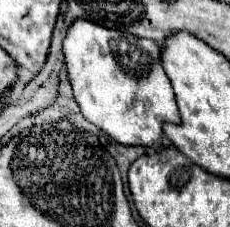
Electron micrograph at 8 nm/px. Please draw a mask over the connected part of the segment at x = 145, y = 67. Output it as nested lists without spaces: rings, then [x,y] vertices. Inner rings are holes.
[[[77,19],[63,41],[65,51],[65,67],[69,79],[73,83],[75,99],[81,107],[83,117],[103,129],[111,139],[121,145],[143,145],[153,147],[163,141],[163,125],[165,123],[181,123],[179,111],[173,95],[173,87],[161,67],[161,45],[151,39],[141,39],[135,35],[125,35],[121,31],[105,29],[97,23]]]

